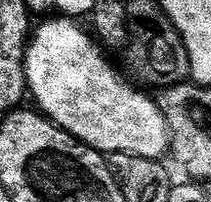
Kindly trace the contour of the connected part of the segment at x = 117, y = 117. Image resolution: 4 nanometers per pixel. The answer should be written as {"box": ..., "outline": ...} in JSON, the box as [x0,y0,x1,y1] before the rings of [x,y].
{"box":[24,16,170,159],"outline":[[[68,16],[49,18],[52,18],[49,22],[31,31],[24,52],[26,90],[37,102],[39,113],[105,156],[129,154],[163,159],[163,154],[170,150],[170,135],[159,101],[135,90],[104,59],[105,51],[100,43],[76,23],[79,21]]]}

